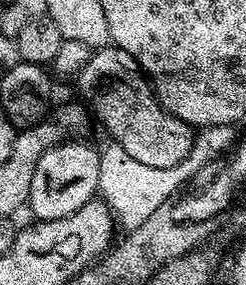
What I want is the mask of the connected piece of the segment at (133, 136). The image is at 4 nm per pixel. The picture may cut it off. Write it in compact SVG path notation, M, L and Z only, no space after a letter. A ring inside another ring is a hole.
M114 46L94 49L89 62L85 62L85 70L78 74L77 83L94 119L96 116L103 123L104 130L111 135L110 139L119 144L125 154L137 158L137 162L144 166L168 168L177 166L177 162L189 154L197 135L196 129L159 103L155 89L133 54Z

